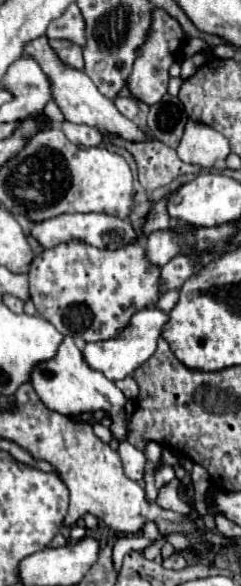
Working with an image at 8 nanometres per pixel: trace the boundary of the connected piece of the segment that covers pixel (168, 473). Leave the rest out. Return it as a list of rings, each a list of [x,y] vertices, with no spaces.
[[[162,466],[160,472],[156,474],[156,488],[160,490],[162,486],[166,486],[168,482],[172,482],[176,476],[174,476],[174,470],[170,466]]]

